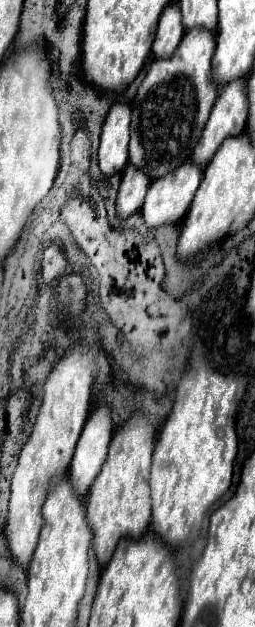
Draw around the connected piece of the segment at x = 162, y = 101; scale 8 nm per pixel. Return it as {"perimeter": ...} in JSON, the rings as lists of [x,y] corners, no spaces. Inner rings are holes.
{"perimeter":[[[200,28],[186,30],[176,52],[170,58],[156,58],[138,88],[132,102],[130,164],[144,170],[152,180],[176,170],[176,166],[192,156],[200,130],[204,128],[218,96],[218,86],[212,82],[210,72],[214,48],[214,32]]]}

